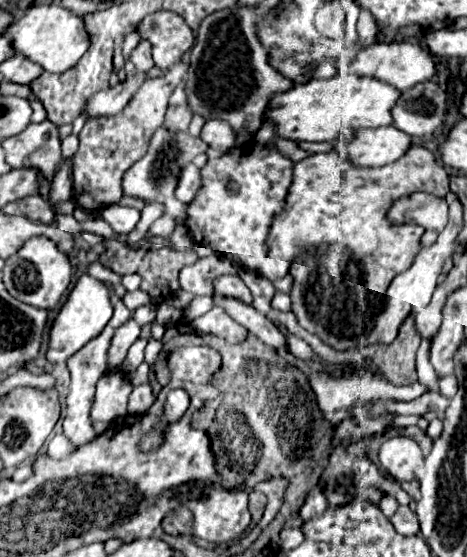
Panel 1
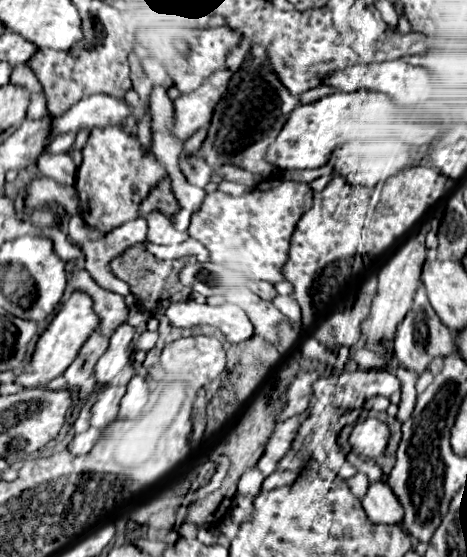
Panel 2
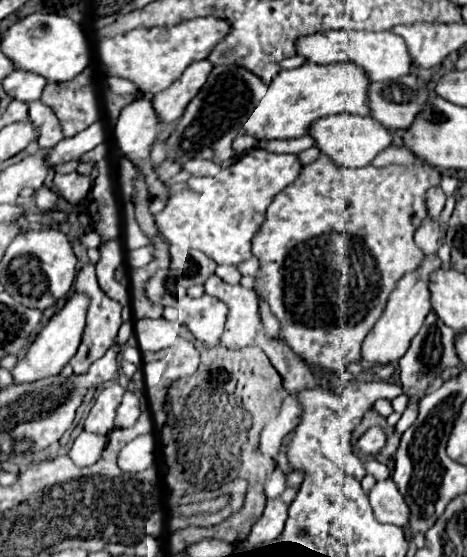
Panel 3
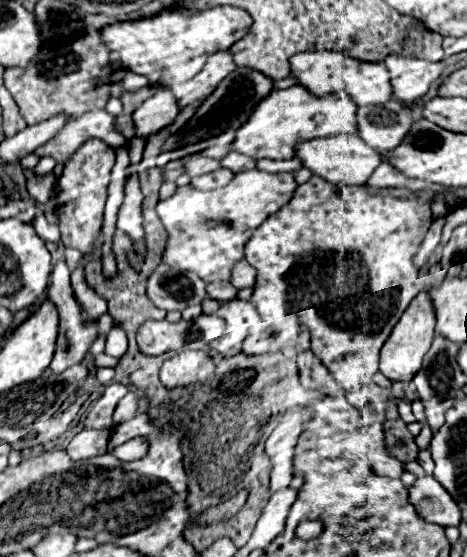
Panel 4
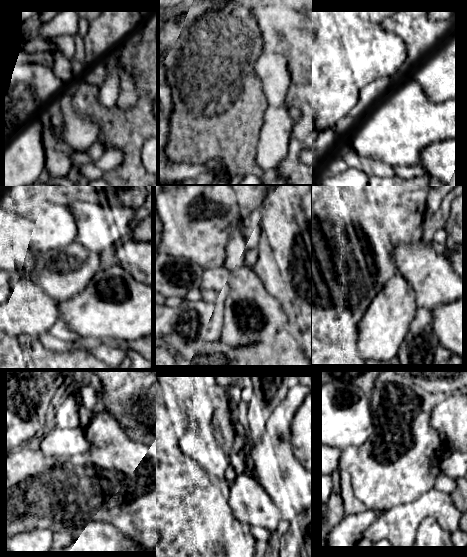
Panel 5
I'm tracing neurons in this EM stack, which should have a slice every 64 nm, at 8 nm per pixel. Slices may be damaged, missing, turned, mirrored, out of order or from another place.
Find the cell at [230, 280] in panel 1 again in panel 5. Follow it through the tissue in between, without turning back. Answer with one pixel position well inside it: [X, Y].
[252, 314]

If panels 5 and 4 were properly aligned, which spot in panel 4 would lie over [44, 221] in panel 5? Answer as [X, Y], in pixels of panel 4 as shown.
[357, 78]

